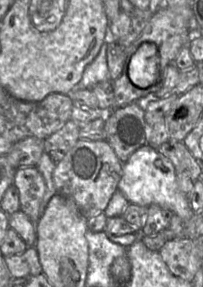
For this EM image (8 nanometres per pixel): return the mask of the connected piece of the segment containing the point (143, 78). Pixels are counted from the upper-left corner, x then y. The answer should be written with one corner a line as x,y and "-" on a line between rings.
145,42
129,59
129,78
138,88
151,87
159,76
158,47
152,42

